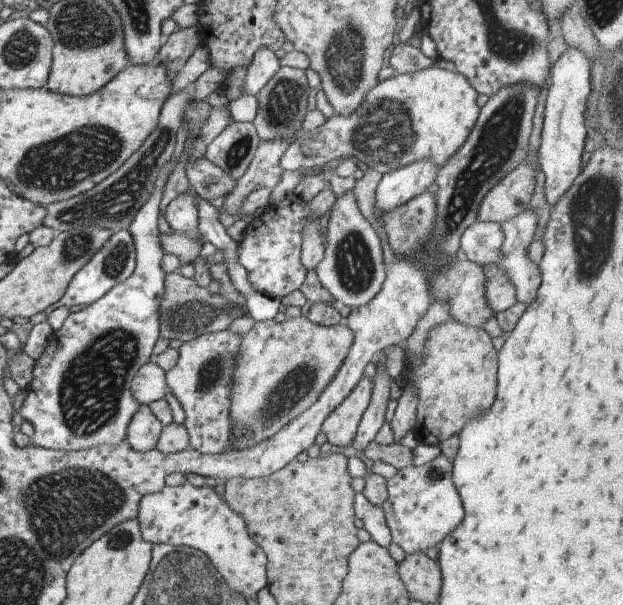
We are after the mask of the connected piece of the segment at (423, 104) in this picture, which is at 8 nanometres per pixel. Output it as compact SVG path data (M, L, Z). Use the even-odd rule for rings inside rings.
M435 65L409 74L394 73L388 80L379 81L379 84L373 86L365 94L361 106L357 106L357 110L353 110L349 116L333 113L321 126L302 130L281 154L279 166L282 170L305 170L308 167L321 166L341 156L353 156L373 172L382 175L411 162L417 162L421 158L431 158L437 166L442 167L459 150L459 146L465 142L473 128L478 117L476 98L477 93L461 74L437 68Z

